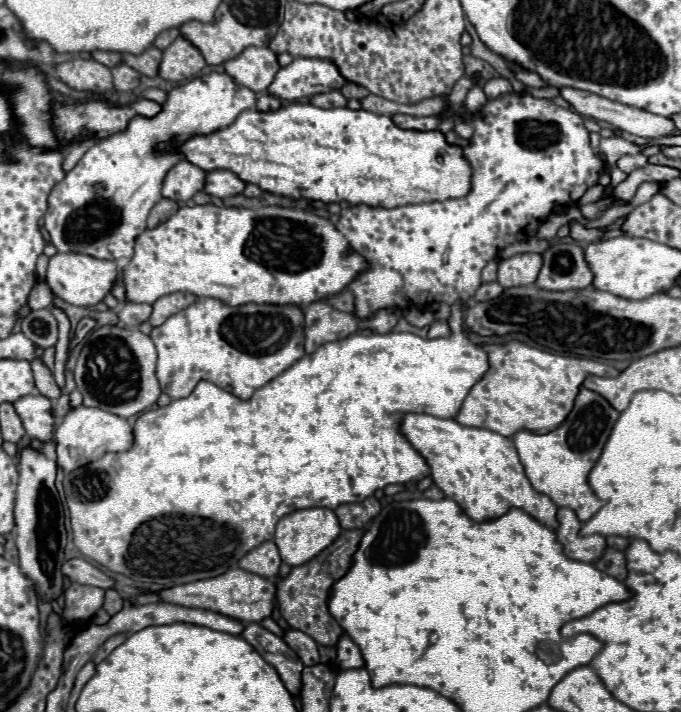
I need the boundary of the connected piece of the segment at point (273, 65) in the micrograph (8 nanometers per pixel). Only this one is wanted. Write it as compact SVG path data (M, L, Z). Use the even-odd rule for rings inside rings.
M246 48L240 56L224 62L226 74L236 80L236 84L262 92L274 80L274 74L280 70L276 54L270 48Z

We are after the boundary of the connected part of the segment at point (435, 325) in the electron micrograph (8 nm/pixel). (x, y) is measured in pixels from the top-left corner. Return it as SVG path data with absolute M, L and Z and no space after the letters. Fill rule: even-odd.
M432 322L428 330L428 338L446 338L450 336L450 326L446 322Z

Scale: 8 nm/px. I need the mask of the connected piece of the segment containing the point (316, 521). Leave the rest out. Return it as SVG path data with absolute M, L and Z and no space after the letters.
M306 508L306 510L294 510L288 516L280 518L274 542L280 550L282 560L288 566L300 566L312 560L316 554L320 554L326 546L330 546L338 534L340 534L340 524L330 508Z

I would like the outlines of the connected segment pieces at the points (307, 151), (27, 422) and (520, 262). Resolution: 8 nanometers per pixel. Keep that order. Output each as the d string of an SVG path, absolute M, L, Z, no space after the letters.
M286 104L276 112L244 110L234 124L208 136L194 136L180 146L186 160L198 168L230 170L240 180L260 186L264 192L286 198L306 198L320 202L350 202L380 208L404 204L424 204L448 198L462 198L470 192L472 166L456 144L448 144L440 130L404 130L390 116L350 108L318 108L312 104Z
M40 394L22 396L20 400L14 402L14 408L30 438L52 442L54 416L52 416L52 404L46 396L40 396Z
M534 252L516 254L512 258L498 262L498 282L504 288L534 284L540 268L542 268L542 256L540 254L534 254Z

